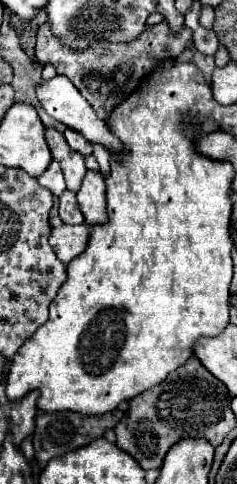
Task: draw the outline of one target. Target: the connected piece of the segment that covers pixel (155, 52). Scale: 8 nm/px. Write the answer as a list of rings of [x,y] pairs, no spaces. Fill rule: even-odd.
[[[166,21],[152,25],[138,37],[138,41],[128,43],[110,43],[110,41],[96,41],[94,47],[72,51],[58,35],[50,33],[50,23],[44,23],[38,29],[38,43],[36,43],[36,59],[40,63],[52,63],[58,73],[70,77],[70,81],[78,87],[78,91],[90,101],[90,105],[96,109],[98,117],[104,121],[110,115],[110,109],[114,109],[124,97],[136,89],[138,81],[152,71],[156,59],[168,59],[180,55],[188,43],[192,43],[192,31],[182,25],[178,33],[170,33],[170,25]]]

